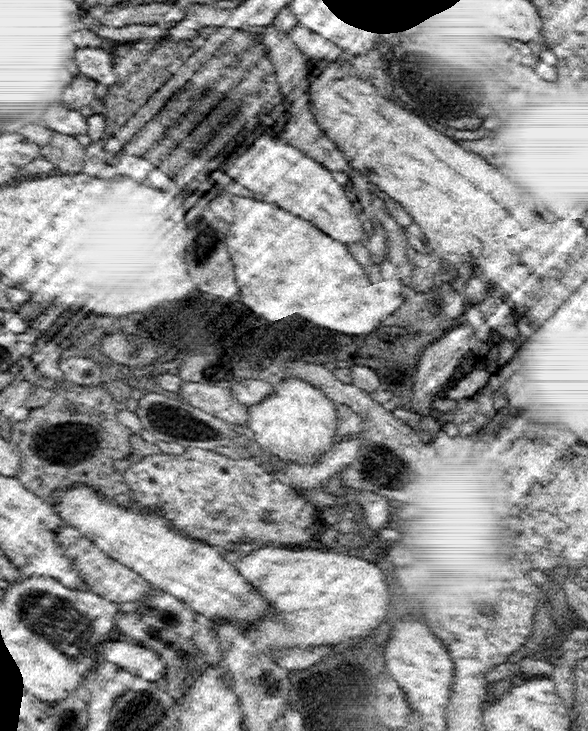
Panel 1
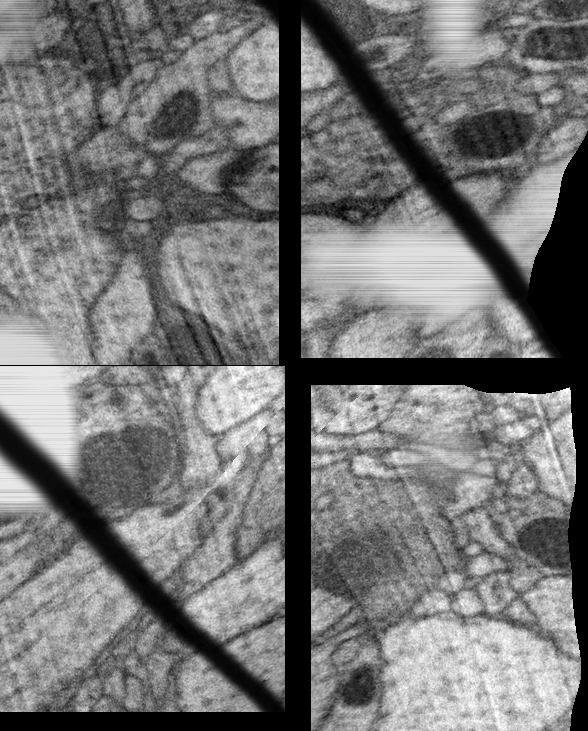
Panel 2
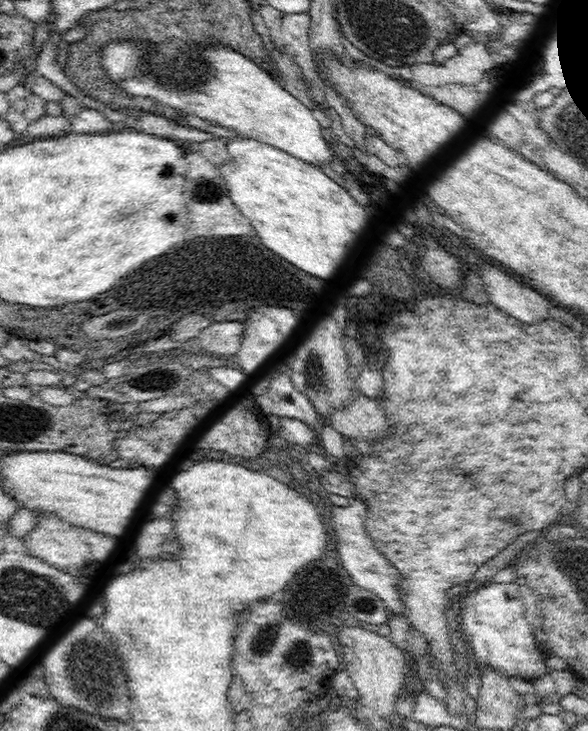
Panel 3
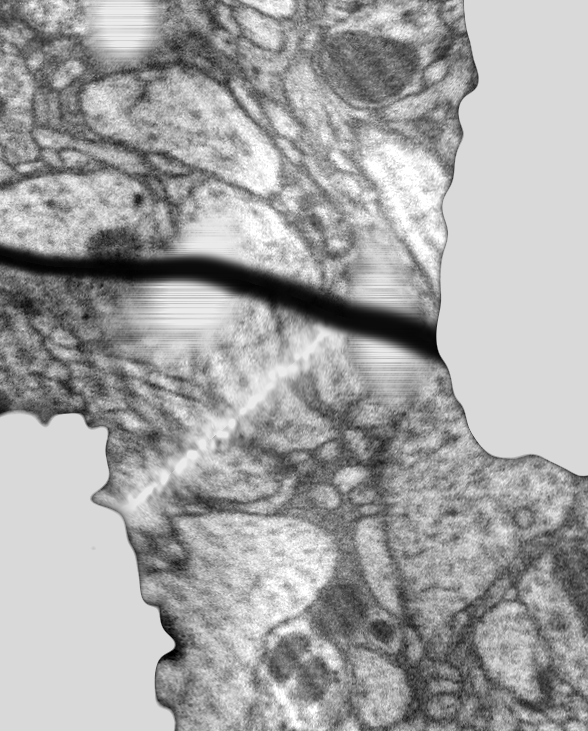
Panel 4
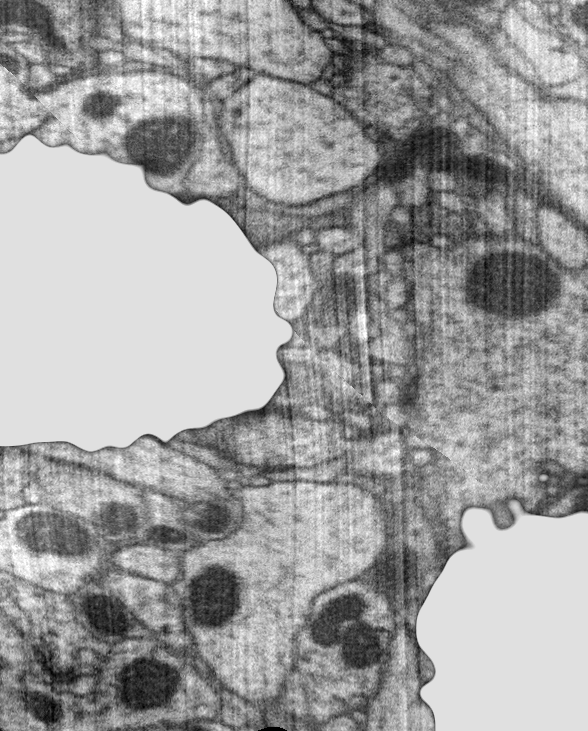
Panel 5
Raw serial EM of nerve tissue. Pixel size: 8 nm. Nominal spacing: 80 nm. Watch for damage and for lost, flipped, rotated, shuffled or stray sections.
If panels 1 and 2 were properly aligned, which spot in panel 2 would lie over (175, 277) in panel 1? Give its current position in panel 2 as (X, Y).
(389, 718)

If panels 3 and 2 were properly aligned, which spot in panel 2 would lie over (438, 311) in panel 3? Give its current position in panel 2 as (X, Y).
(59, 60)

